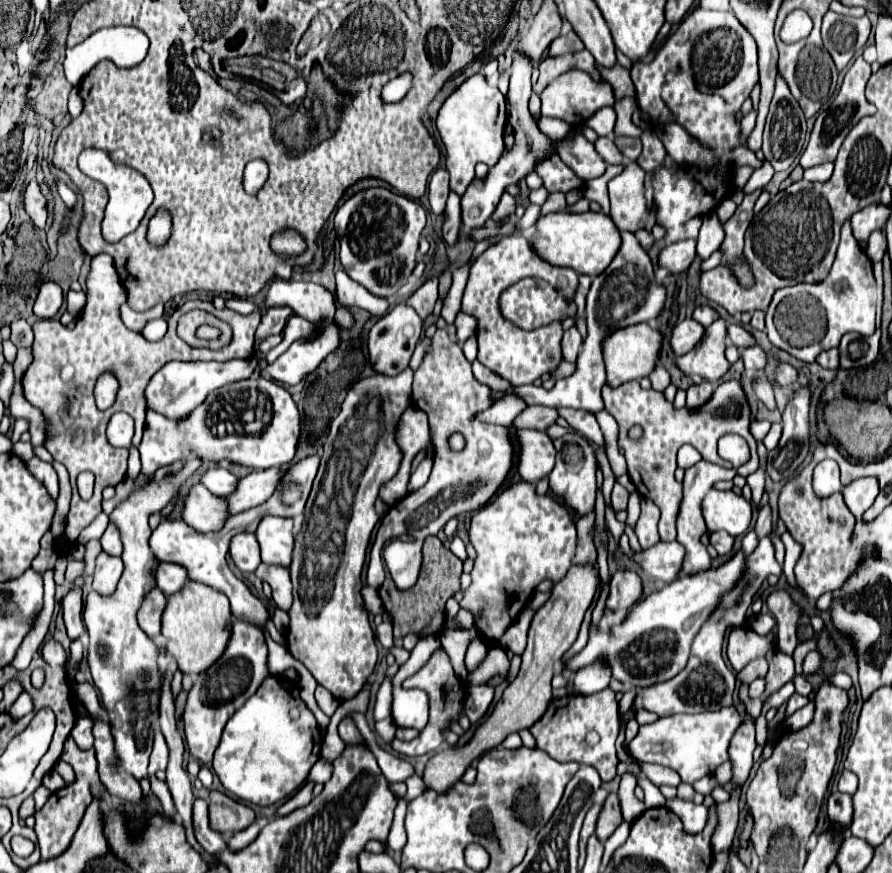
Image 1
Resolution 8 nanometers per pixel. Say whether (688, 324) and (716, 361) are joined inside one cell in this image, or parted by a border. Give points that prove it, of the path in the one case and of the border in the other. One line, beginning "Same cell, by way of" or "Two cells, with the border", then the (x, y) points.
Two cells, with the border (676, 357), (693, 350), (694, 346), (701, 342), (705, 329)

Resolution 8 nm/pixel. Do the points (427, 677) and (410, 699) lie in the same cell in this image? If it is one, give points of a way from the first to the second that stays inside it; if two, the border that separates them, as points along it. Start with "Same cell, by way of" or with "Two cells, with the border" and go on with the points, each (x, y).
Two cells, with the border (403, 688), (405, 688), (405, 690), (423, 690), (429, 696), (429, 724), (426, 726), (425, 730), (420, 731)

